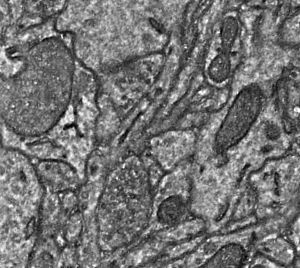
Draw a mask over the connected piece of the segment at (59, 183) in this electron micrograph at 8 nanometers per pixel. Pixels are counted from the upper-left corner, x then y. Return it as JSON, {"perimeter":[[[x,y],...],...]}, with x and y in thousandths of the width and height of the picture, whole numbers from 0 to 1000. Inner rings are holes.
{"perimeter":[[[180,597],[113,601],[133,675],[157,675],[177,705],[207,724],[220,713],[257,713],[267,698],[247,631],[223,608]]]}

